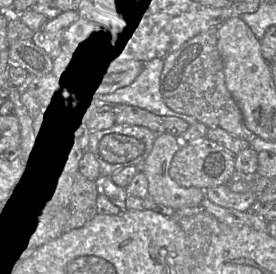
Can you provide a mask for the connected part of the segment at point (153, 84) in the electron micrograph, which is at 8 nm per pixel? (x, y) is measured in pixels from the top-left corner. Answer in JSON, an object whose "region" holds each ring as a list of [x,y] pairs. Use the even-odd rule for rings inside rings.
{"region":[[[163,59],[143,62],[142,71],[132,83],[94,99],[100,105],[133,105],[155,115],[178,117],[190,125],[198,123],[194,117],[173,111],[164,103],[160,90]]]}

